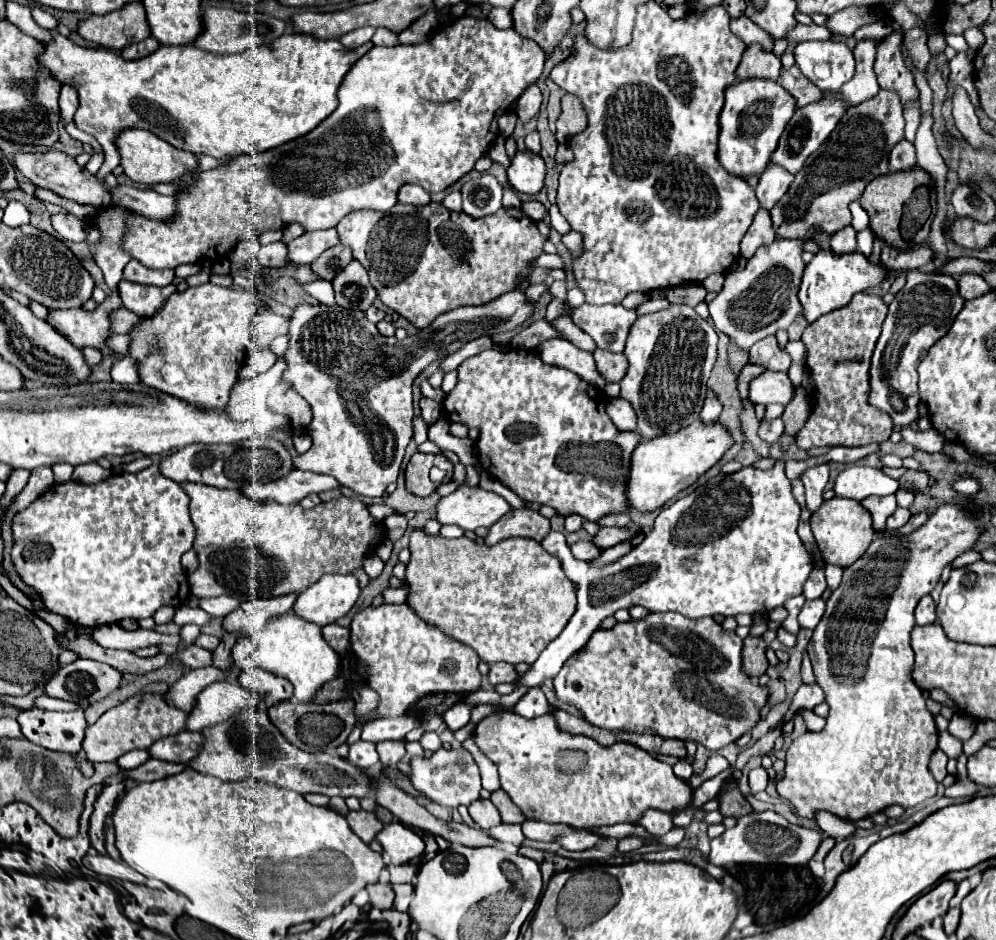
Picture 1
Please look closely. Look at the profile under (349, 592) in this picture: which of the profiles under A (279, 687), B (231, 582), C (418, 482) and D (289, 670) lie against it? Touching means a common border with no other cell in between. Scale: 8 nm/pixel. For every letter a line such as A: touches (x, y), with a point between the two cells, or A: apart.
A: apart
B: touches (324, 575)
C: apart
D: touches (307, 620)

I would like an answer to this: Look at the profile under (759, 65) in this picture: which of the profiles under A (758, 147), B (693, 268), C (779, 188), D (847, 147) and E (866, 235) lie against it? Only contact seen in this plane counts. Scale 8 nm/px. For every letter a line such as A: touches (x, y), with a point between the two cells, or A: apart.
A: touches (758, 78)
B: touches (738, 63)
C: apart
D: apart
E: apart

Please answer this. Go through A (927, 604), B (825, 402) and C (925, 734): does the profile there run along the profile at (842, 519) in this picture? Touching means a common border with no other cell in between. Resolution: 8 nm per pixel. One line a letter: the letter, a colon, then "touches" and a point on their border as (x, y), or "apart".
A: apart
B: apart
C: touches (862, 555)

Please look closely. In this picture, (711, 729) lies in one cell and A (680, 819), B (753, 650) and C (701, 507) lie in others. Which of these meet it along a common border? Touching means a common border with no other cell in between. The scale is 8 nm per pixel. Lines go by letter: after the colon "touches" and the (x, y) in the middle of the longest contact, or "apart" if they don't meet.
A: apart
B: touches (741, 663)
C: touches (681, 614)

